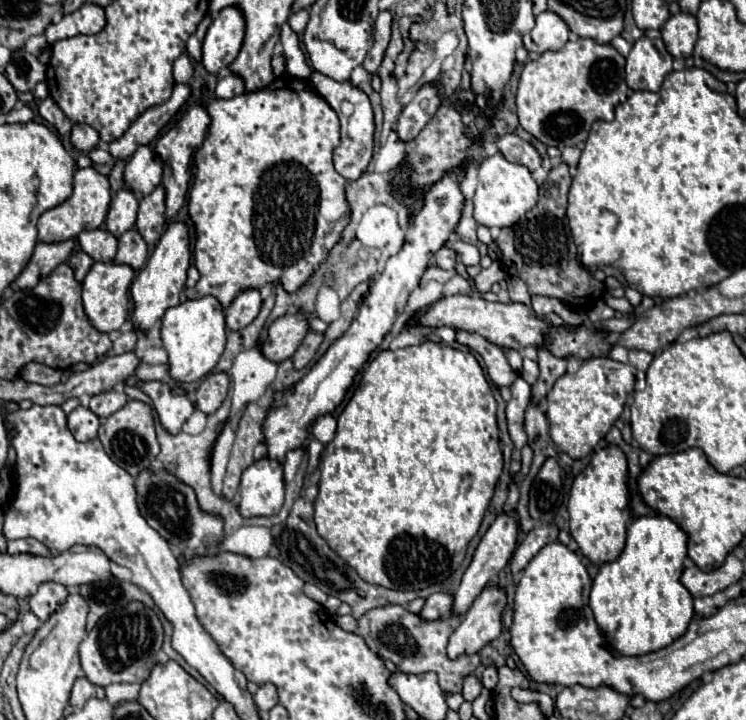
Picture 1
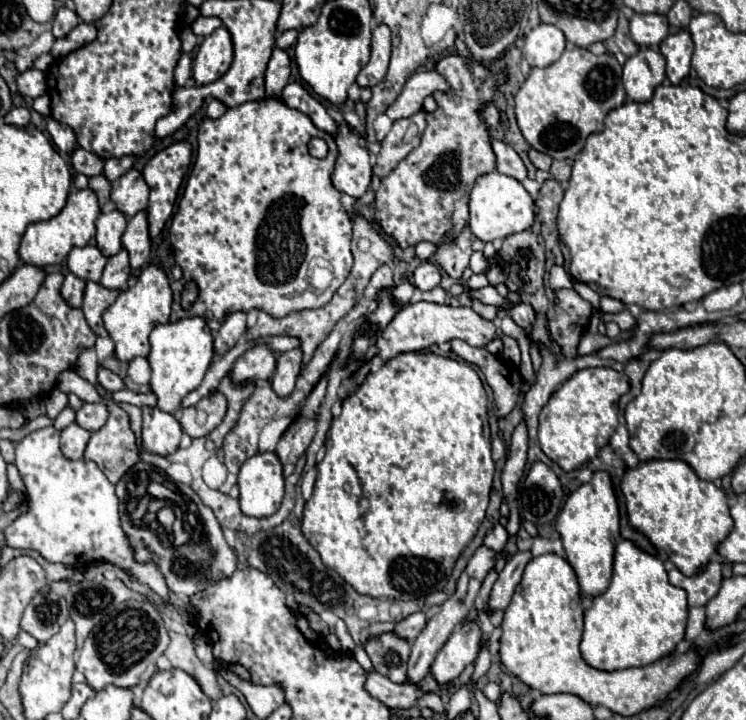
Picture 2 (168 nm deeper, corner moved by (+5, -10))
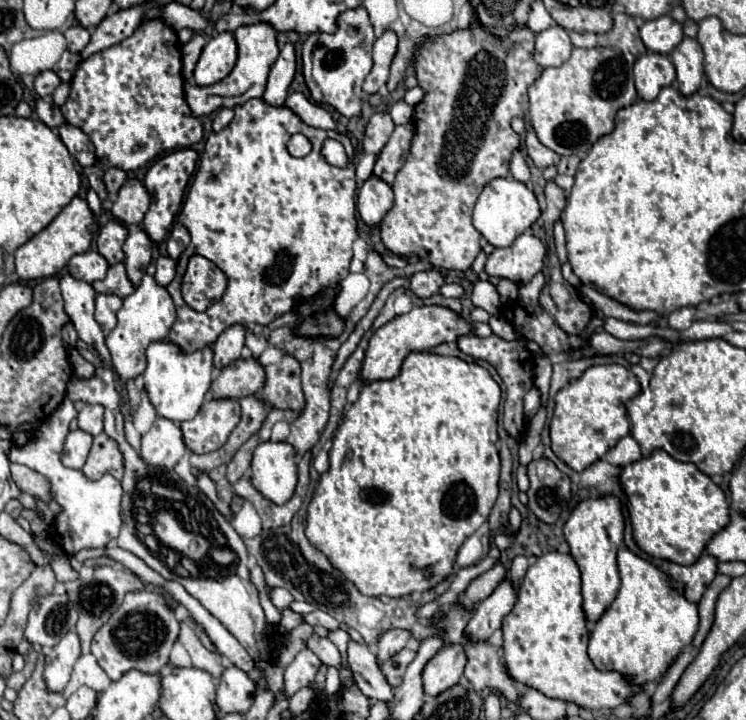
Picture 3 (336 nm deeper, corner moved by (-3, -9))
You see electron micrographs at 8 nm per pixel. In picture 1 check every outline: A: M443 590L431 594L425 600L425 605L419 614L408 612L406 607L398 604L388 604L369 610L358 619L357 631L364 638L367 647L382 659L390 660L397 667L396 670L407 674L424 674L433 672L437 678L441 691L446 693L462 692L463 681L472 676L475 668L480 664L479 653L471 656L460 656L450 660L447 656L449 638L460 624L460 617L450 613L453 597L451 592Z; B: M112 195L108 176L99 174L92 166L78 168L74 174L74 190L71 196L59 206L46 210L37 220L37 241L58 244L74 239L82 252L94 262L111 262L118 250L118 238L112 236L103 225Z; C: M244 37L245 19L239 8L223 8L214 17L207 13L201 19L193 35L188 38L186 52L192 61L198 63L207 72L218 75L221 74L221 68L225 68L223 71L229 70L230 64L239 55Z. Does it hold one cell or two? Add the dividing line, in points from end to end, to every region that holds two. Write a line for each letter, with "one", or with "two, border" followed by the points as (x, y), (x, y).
A: two, border (450, 614), (432, 620), (424, 619), (417, 615)
B: two, border (102, 226), (81, 231), (75, 240)
C: two, border (213, 17), (202, 39), (198, 63)

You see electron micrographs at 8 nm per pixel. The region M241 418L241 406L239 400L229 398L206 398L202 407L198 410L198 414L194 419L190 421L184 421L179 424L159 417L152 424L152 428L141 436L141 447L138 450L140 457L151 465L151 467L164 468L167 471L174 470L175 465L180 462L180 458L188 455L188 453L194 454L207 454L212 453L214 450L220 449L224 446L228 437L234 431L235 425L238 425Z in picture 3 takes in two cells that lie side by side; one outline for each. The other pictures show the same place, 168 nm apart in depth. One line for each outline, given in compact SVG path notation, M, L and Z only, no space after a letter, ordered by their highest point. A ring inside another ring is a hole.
M206 398L194 419L179 423L188 453L207 454L220 449L240 418L239 400Z
M159 417L152 428L141 436L140 457L151 467L174 470L180 458L188 455L179 424Z

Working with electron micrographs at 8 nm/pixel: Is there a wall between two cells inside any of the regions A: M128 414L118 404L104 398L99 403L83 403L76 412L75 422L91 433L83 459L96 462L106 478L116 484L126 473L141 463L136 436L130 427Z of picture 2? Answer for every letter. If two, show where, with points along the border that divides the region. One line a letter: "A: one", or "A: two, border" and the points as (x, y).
A: two, border (102, 402), (107, 406), (108, 416), (98, 429), (90, 432)

